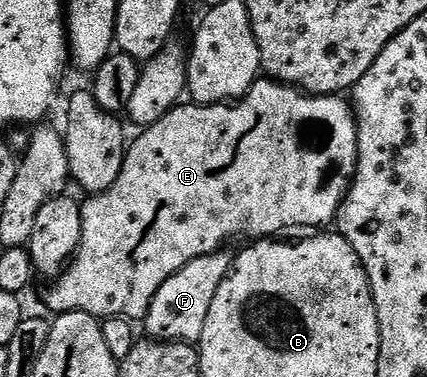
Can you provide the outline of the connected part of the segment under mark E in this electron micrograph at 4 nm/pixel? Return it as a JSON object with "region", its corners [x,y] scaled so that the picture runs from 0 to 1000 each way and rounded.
{"region":[[[607,207],[583,244],[555,271],[518,276],[457,276],[426,271],[398,289],[379,313],[351,337],[335,337],[328,355],[311,366],[297,390],[272,483],[248,509],[232,509],[208,523],[211,533],[192,541],[192,618],[187,653],[171,684],[145,716],[145,729],[124,745],[108,775],[108,806],[119,830],[194,828],[232,844],[283,844],[307,854],[340,851],[342,825],[351,820],[356,790],[440,695],[478,684],[513,666],[536,637],[555,626],[576,626],[583,615],[604,621],[670,621],[686,594],[773,594],[785,592],[792,557],[808,531],[820,488],[829,477],[829,454],[838,438],[838,329],[829,318],[822,279],[810,276],[799,252],[731,255],[677,223],[656,223],[649,212]]]}

